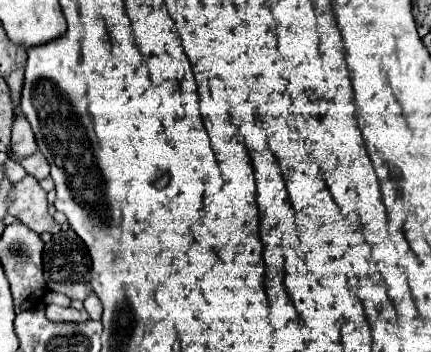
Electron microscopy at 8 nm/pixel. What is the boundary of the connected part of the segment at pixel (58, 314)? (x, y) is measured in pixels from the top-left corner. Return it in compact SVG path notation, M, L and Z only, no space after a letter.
M51 304L45 308L45 314L53 322L83 322L83 314L75 308L61 308Z

